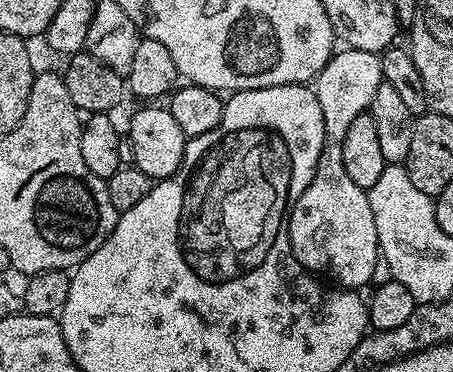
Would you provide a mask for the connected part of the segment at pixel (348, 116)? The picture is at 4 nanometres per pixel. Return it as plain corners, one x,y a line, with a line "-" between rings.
348,47
334,52
330,57
329,62
323,67
323,71
318,73
315,78
315,92
319,99
319,107
323,111
323,131
325,132
325,146
323,151
319,155
319,163
315,167
315,175
311,179
311,183
307,187
307,191
303,191
303,195
299,195
299,199
293,202
293,209
289,212
289,242
293,248
293,254
298,263
309,270
314,275
322,275
326,273
329,278
332,279
338,286
351,289
354,291
360,290
360,285
368,286
372,279
372,272
375,268
377,258
379,256
379,250
377,247
377,232
375,231
375,215
371,215
371,203
369,202
369,194
366,190
355,187
355,183
351,183
350,177
347,175
347,171
343,167
343,135
347,135
347,127
351,127
352,121
360,115
360,113
366,112
369,105
375,99
375,91
379,91
379,87
382,83
381,76
381,58
378,54
368,53
367,51
359,51
358,49
350,49

